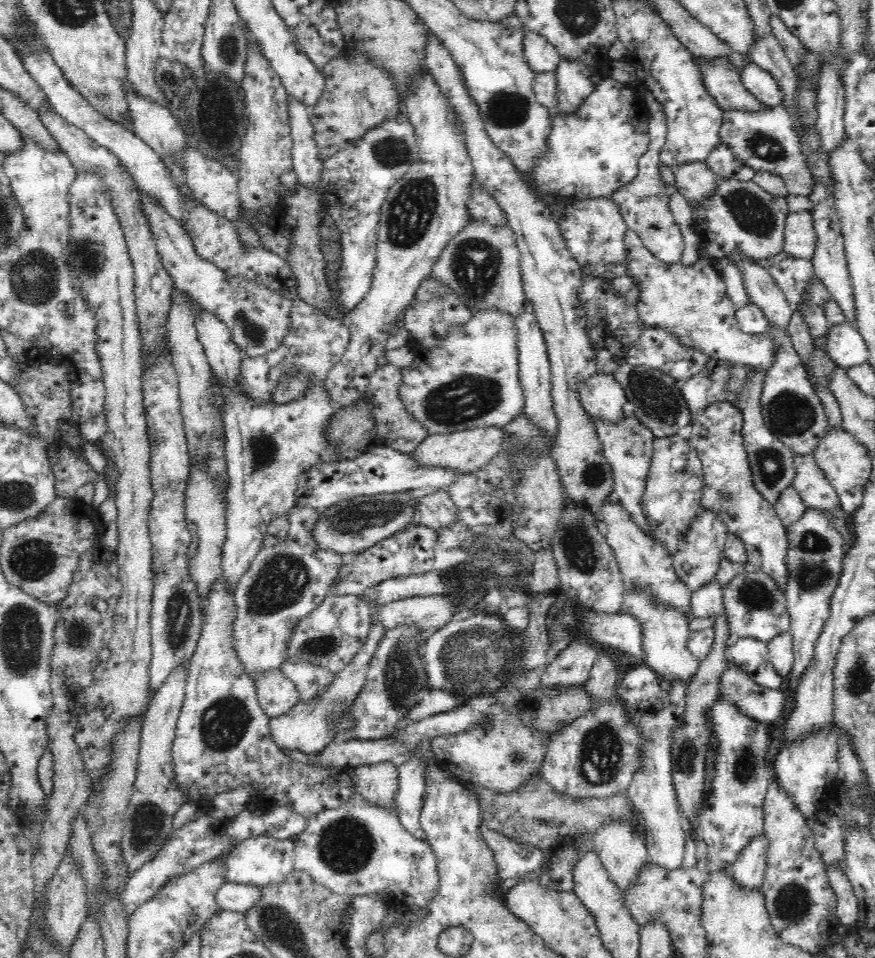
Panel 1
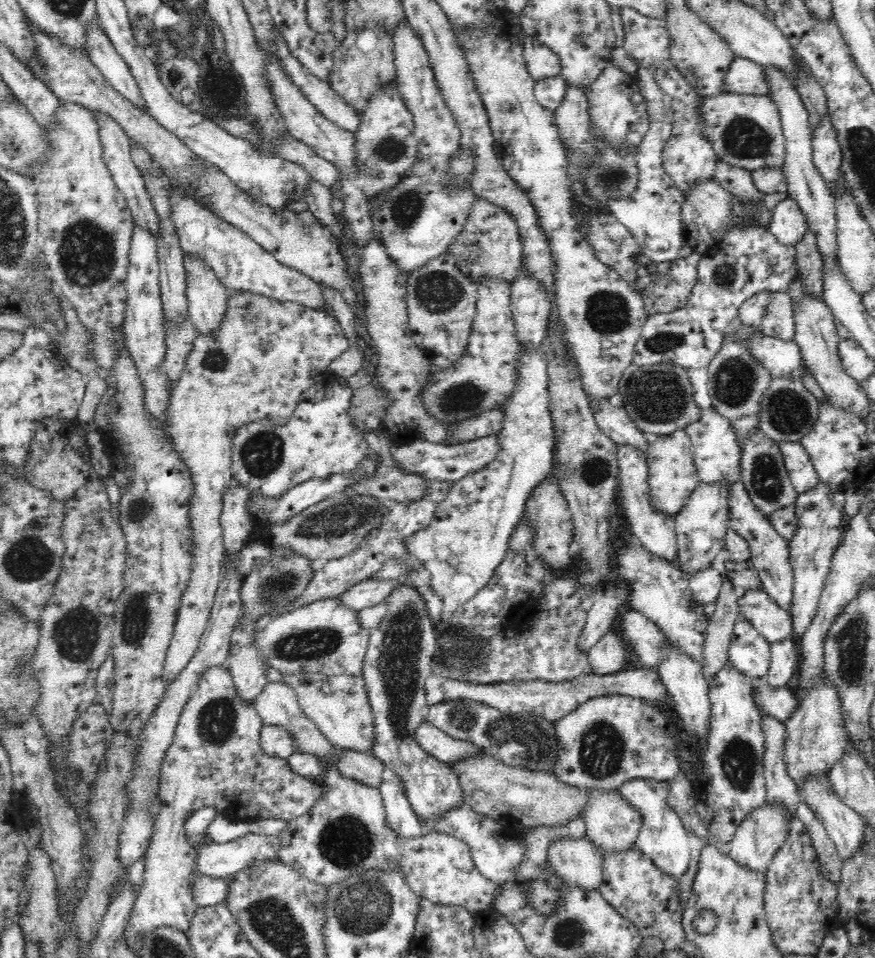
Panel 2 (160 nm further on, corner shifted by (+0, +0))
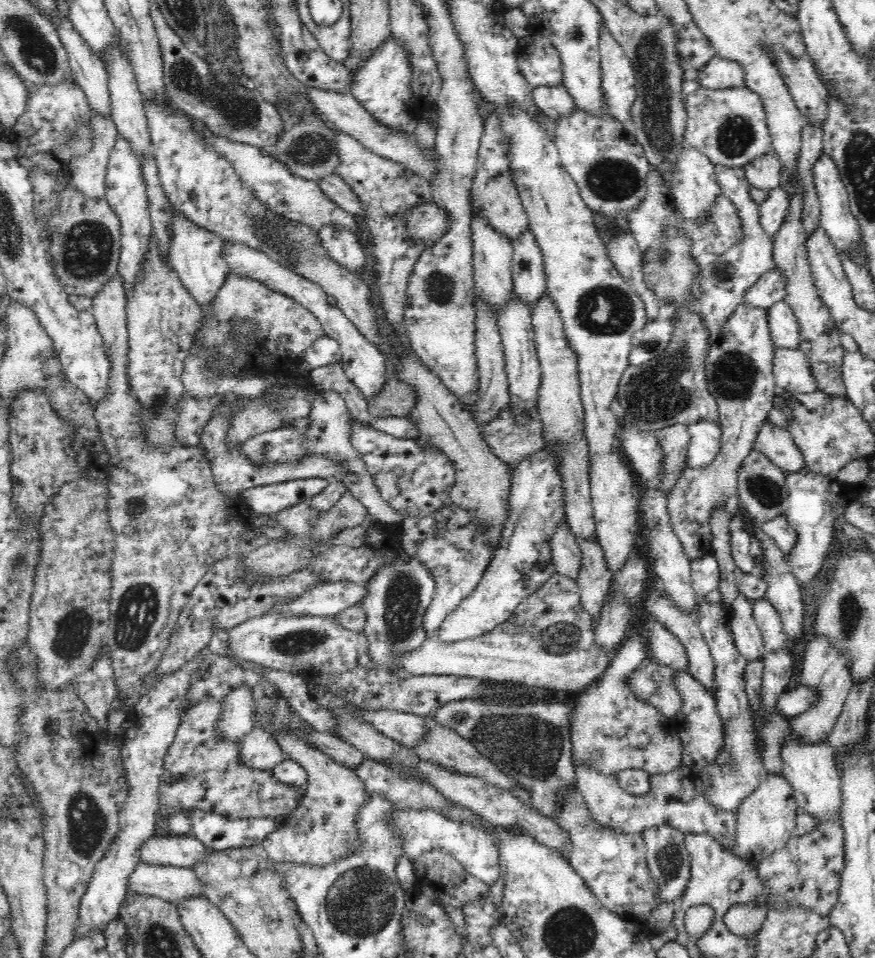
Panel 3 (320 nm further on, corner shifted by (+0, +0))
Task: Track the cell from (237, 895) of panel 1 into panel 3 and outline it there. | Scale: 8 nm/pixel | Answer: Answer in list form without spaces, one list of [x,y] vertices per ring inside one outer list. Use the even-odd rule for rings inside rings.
[[[140,863],[127,880],[128,892],[158,896],[171,903],[204,895],[191,868]]]

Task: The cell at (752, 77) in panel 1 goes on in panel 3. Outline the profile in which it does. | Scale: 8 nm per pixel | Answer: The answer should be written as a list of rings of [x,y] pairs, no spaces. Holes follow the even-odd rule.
[[[716,55],[699,70],[697,82],[711,89],[744,87],[744,75],[743,67],[736,61]]]

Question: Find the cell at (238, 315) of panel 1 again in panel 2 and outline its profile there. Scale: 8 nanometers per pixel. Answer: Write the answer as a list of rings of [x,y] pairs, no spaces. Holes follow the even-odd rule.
[[[96,111],[93,115],[99,127],[104,163],[108,166],[108,171],[112,174],[119,192],[122,192],[123,196],[126,198],[128,207],[131,210],[131,215],[134,219],[134,224],[148,229],[157,240],[157,232],[159,231],[158,215],[154,210],[154,203],[152,203],[152,199],[150,199],[150,195],[148,195],[148,189],[146,189],[144,179],[141,177],[138,167],[132,163],[132,157],[130,157],[131,139],[117,122],[112,120],[110,115],[102,111]]]

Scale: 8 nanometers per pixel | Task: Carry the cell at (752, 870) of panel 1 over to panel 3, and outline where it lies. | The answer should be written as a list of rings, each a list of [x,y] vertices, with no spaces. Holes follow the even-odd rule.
[[[766,772],[758,788],[742,799],[736,813],[736,852],[742,860],[756,866],[762,859],[782,848],[795,834],[797,802],[794,789],[784,775]]]

